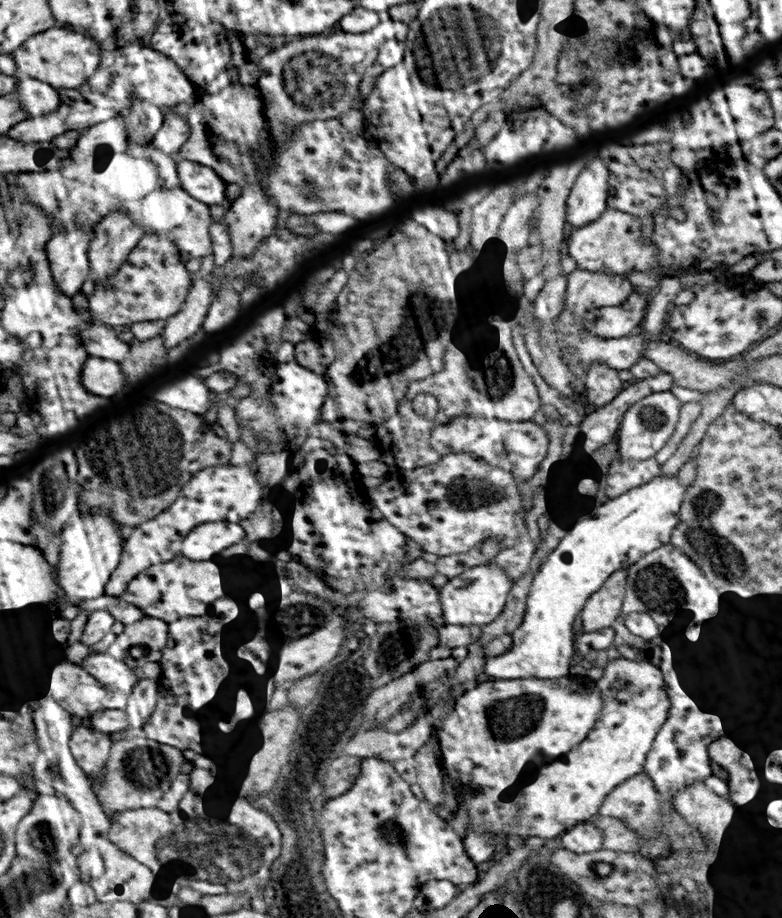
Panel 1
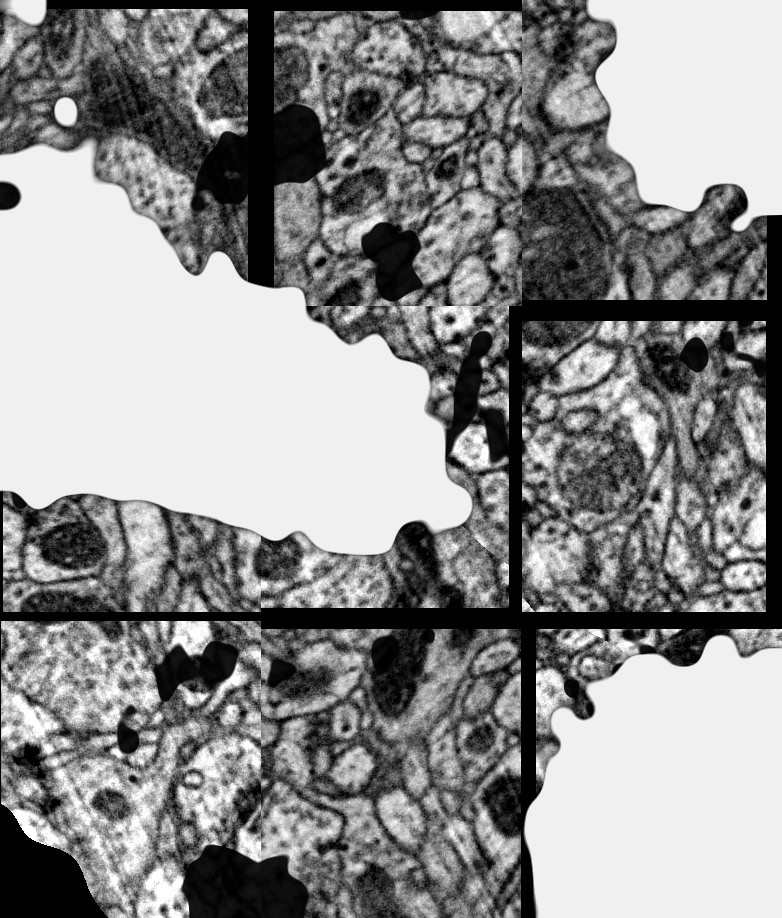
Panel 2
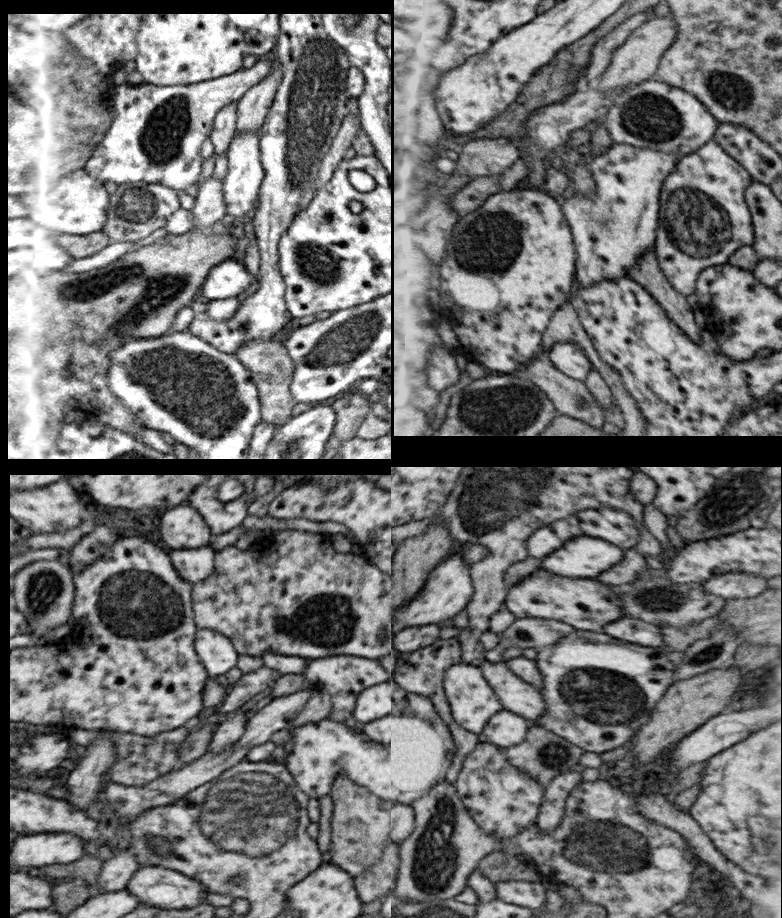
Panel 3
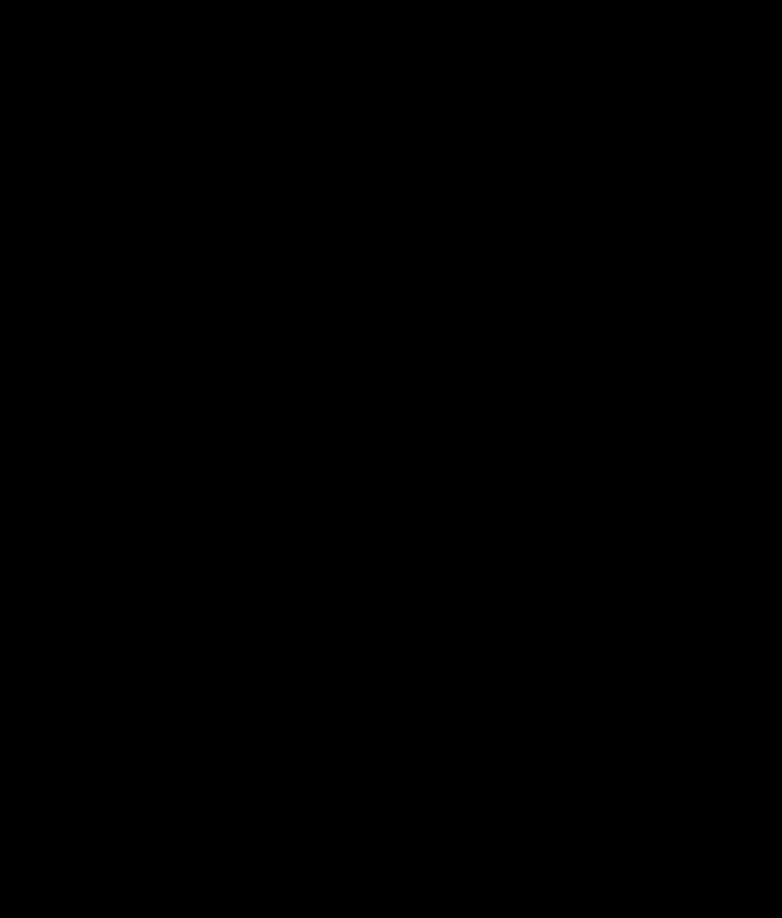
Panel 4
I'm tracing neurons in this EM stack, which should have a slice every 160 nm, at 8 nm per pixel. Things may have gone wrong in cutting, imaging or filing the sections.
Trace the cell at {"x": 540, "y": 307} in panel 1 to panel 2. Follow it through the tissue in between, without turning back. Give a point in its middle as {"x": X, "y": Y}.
{"x": 343, "y": 727}

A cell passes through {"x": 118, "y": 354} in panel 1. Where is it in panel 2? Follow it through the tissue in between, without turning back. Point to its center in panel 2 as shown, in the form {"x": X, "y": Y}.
{"x": 751, "y": 348}

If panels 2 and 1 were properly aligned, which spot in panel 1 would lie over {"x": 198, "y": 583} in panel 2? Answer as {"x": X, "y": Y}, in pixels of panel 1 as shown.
{"x": 589, "y": 489}

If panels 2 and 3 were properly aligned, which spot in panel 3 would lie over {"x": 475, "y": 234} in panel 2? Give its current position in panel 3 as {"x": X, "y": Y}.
{"x": 542, "y": 574}

